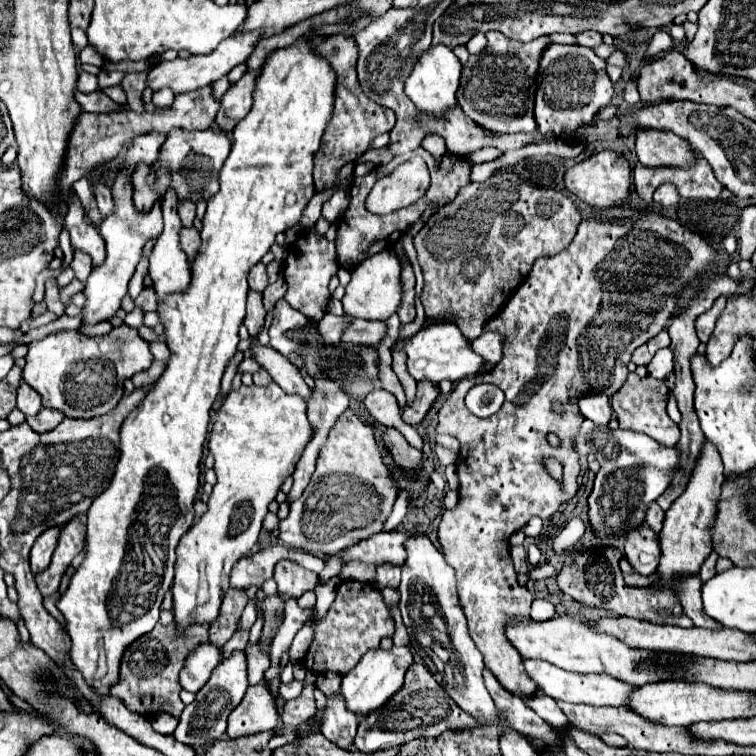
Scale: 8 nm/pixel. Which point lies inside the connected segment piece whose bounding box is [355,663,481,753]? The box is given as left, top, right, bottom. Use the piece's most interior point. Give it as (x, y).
(418, 709)

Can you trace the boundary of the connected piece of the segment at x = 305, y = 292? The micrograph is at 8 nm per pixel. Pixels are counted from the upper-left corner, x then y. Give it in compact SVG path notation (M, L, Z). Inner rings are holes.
M305 231L301 233L301 237L293 243L293 247L289 247L289 255L283 263L283 275L287 281L287 293L285 293L285 301L301 311L303 315L311 317L311 319L321 319L327 311L327 303L331 299L329 293L329 279L331 275L335 275L339 269L339 263L335 259L335 243L329 243L323 235L315 233L315 231ZM291 251L293 251L293 261L291 261Z

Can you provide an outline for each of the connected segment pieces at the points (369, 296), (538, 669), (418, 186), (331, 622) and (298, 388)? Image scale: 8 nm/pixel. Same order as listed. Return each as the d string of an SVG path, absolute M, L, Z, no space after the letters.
M387 249L355 267L355 271L351 273L351 283L347 285L347 291L343 297L343 309L351 317L387 321L393 313L397 313L401 299L403 299L401 265L399 265L399 259L395 257L395 252Z
M523 659L523 667L527 675L537 683L537 687L543 689L545 695L553 699L561 699L567 703L585 703L585 705L625 705L629 693L633 687L629 683L623 683L619 679L613 679L609 675L579 675L579 673L567 673L547 661L541 659Z
M421 157L399 165L391 175L379 179L367 197L371 213L391 213L417 203L429 187L429 169Z
M341 581L337 599L323 617L315 607L305 609L305 613L309 615L305 625L313 627L315 631L305 655L305 667L309 671L317 671L317 675L327 671L347 675L347 671L351 671L369 649L379 647L381 639L393 637L395 633L395 623L391 619L391 613L387 611L387 605L383 603L379 589L361 581Z
M257 339L251 341L251 353L253 359L261 365L263 371L271 375L271 379L289 395L299 395L305 401L311 399L311 387L305 383L301 369L297 369L287 357L279 355L273 347L261 345Z

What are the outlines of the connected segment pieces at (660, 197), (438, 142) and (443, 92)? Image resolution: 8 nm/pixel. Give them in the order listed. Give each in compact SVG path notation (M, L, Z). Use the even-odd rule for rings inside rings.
M667 183L667 185L661 185L661 187L655 191L653 199L655 199L655 203L659 203L659 205L663 205L663 207L671 207L671 205L675 205L675 203L679 201L679 193L677 193L675 185Z
M427 135L427 137L423 139L423 147L425 147L427 151L431 151L437 159L445 153L445 143L443 143L443 139L437 137L437 135Z
M437 45L437 47L431 47L425 55L421 55L421 59L415 63L411 75L407 77L405 93L419 111L435 115L437 119L443 119L443 115L449 109L457 107L455 95L457 95L457 87L459 87L459 77L461 77L461 63L459 63L457 55L449 47Z

